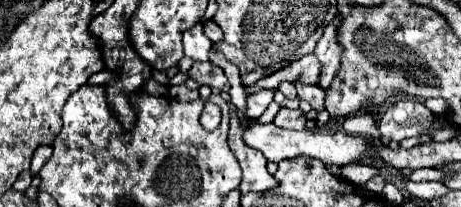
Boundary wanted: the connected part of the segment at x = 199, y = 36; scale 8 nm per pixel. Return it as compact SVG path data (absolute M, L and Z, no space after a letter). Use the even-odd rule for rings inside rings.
M201 23L191 27L185 35L183 35L183 47L185 47L185 55L191 57L193 61L207 61L209 59L209 51L211 51L211 41L205 37Z

